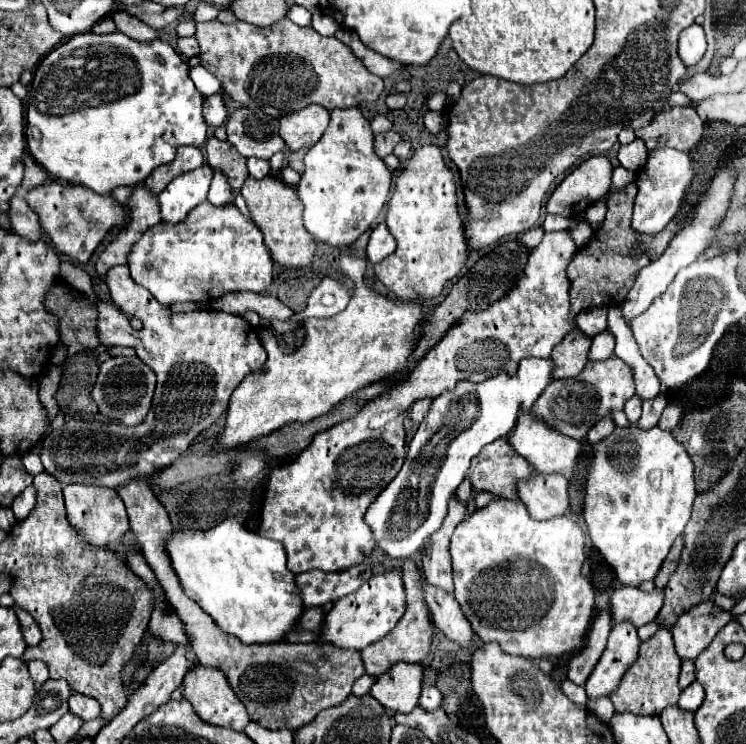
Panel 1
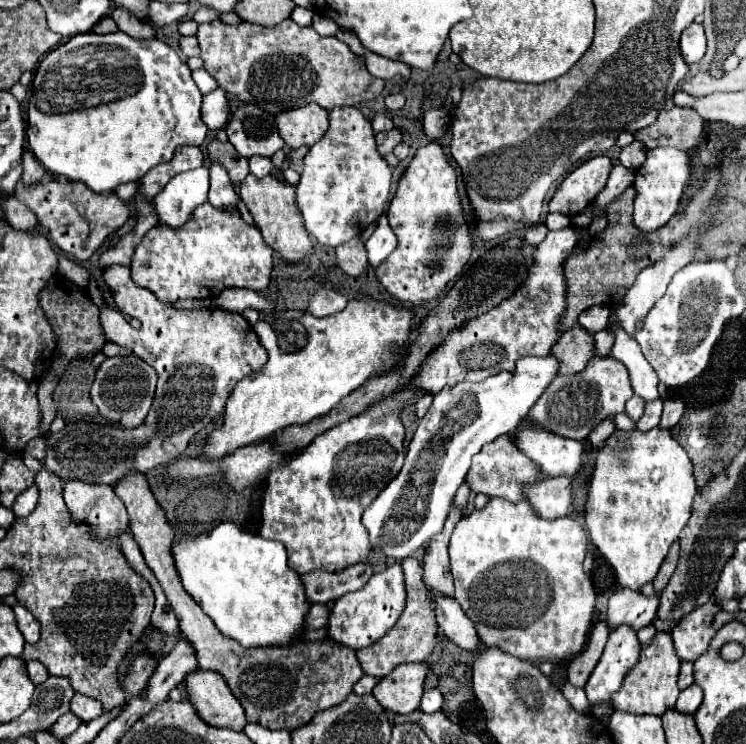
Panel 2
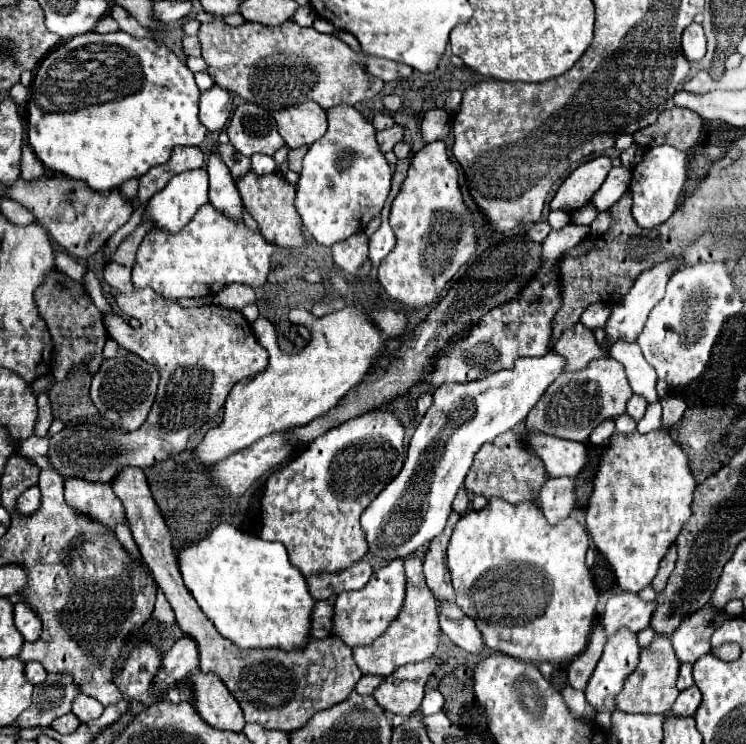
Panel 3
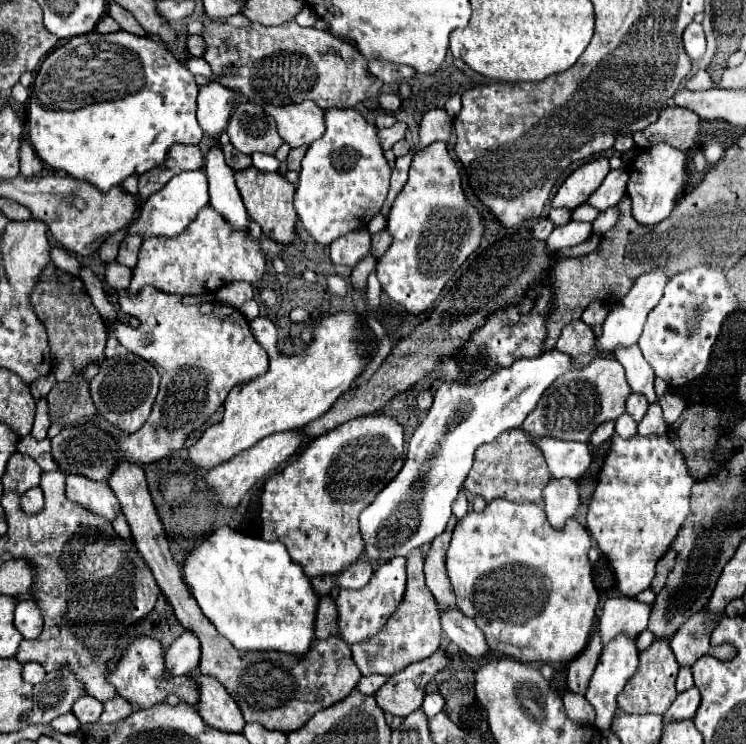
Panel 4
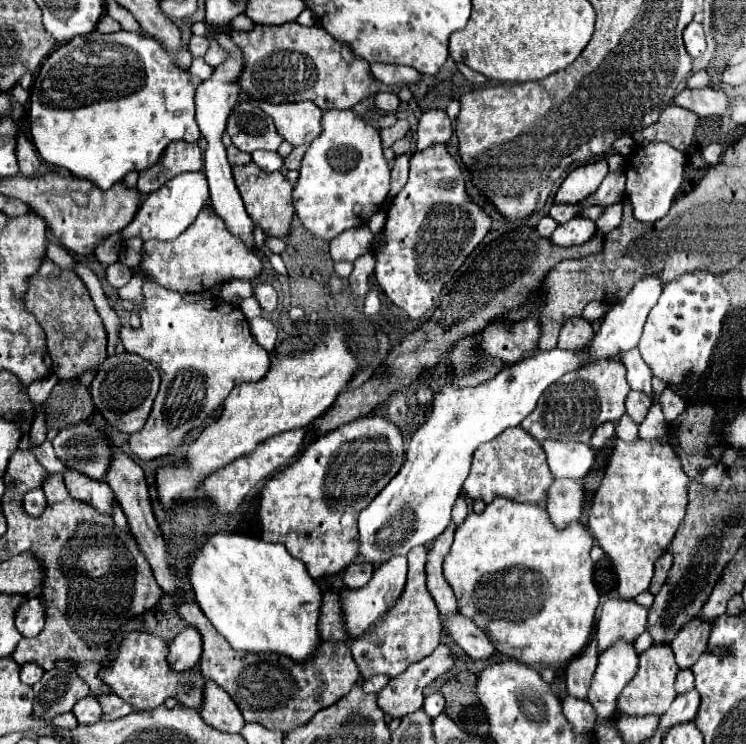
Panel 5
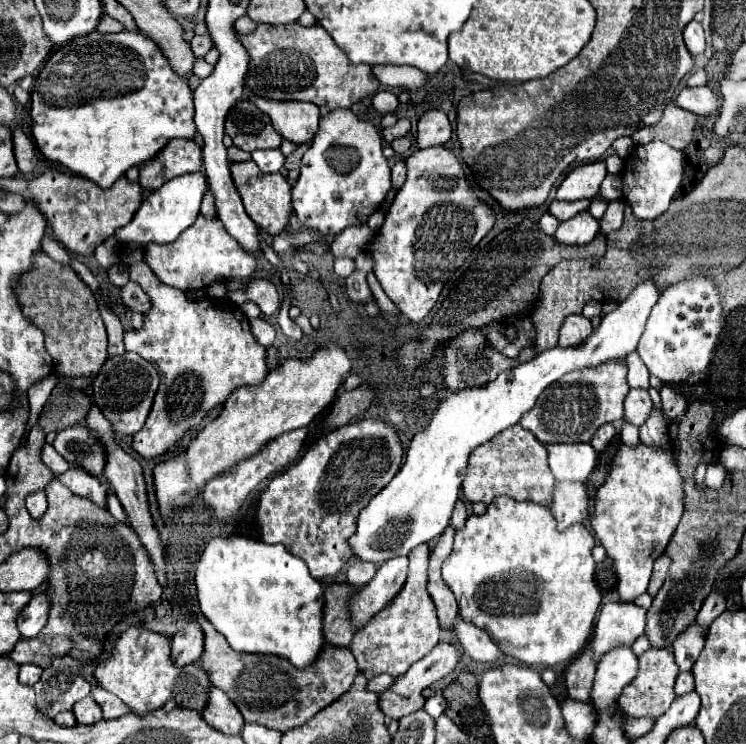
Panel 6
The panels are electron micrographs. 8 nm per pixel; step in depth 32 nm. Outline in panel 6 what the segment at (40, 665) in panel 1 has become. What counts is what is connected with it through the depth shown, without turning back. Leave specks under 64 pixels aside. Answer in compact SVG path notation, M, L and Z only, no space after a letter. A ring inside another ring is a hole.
M22 664L20 666L20 684L26 684L26 686L32 686L40 680L40 674L42 674L42 668L36 666L36 664Z

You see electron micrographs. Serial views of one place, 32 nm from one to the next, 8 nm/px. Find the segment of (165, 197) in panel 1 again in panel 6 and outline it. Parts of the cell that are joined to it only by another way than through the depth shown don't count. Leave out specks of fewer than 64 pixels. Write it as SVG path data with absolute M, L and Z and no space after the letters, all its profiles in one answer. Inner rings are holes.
M196 172L196 174L184 174L180 178L172 178L168 180L164 186L160 186L158 190L150 192L142 206L138 208L138 212L134 214L132 222L118 228L114 232L116 240L124 246L128 244L138 244L138 246L148 246L150 242L156 242L156 244L168 244L172 242L182 230L186 230L188 226L192 226L198 218L198 212L200 212L200 202L202 202L202 196L206 192L206 178Z

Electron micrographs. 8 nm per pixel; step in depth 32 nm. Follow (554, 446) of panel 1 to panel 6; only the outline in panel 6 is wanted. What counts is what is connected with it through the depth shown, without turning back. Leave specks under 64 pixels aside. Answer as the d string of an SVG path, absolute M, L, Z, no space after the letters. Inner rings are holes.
M550 444L548 464L556 480L586 482L598 464L598 454L592 444Z

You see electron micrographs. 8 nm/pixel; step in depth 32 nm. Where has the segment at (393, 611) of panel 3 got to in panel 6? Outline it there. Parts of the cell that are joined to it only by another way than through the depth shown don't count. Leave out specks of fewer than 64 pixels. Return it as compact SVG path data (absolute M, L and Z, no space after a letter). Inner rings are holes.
M396 556L394 560L388 560L378 568L378 574L354 596L350 608L352 608L352 620L358 626L364 626L370 622L370 618L382 610L394 594L404 584L408 570L408 556Z

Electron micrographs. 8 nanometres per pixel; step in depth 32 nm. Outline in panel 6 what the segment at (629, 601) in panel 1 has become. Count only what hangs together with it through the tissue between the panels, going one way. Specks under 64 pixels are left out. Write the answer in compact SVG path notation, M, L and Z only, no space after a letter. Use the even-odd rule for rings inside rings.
M610 602L604 604L596 622L594 638L590 642L594 652L594 662L598 664L600 658L618 646L632 646L638 636L644 634L646 610L636 604L624 602Z

